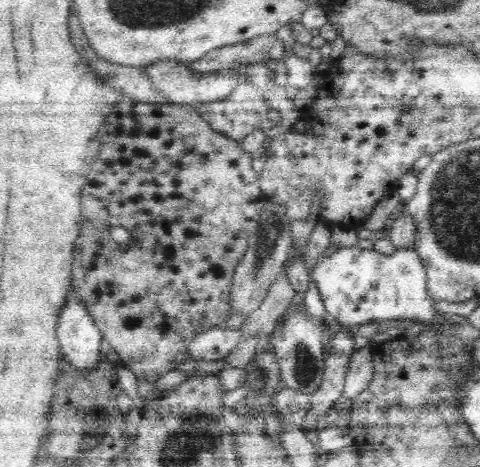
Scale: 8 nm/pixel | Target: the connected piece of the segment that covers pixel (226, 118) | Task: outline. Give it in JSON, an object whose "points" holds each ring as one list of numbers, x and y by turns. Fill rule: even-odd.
{"points":[[249,81,240,82,228,98,194,105,194,107,197,113,209,122,214,131,238,142,254,130,268,128,269,107,266,106,266,101,259,90]]}

